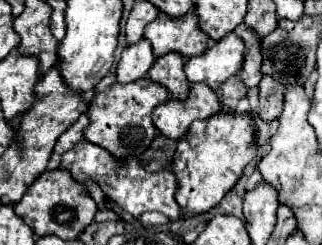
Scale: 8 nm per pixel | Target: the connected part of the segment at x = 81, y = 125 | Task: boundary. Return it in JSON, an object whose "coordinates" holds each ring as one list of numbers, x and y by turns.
{"coordinates":[[87,114,79,116,79,120,59,136,59,140,57,140,53,152,55,152,55,154,63,154,63,152,71,150,79,140,83,140,83,130,87,128,87,124,89,124]]}

